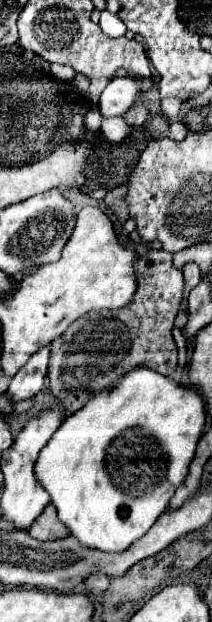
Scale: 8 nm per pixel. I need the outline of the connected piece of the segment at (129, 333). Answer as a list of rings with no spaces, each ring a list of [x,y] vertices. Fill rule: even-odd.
[[[151,250],[137,258],[135,274],[137,290],[129,306],[111,312],[111,320],[105,320],[105,312],[91,312],[85,318],[77,318],[51,342],[47,374],[51,394],[69,414],[83,408],[95,394],[103,392],[117,378],[135,368],[151,368],[163,376],[173,376],[177,368],[177,346],[171,328],[181,308],[183,272],[175,268],[173,254]]]

